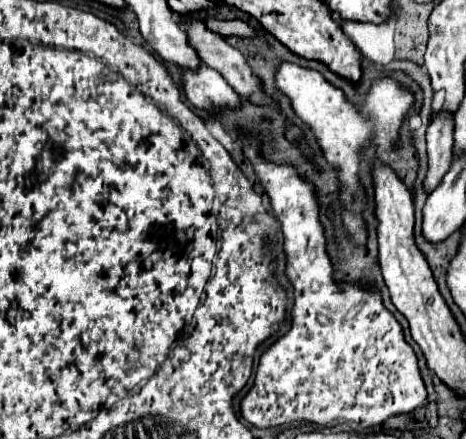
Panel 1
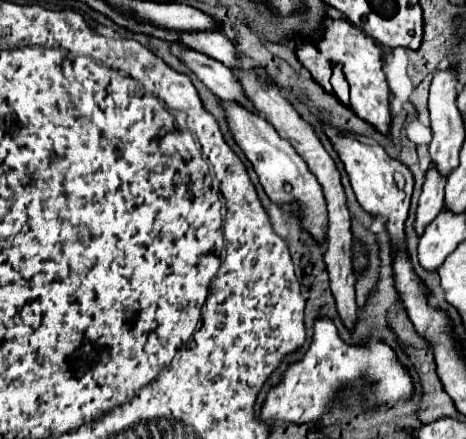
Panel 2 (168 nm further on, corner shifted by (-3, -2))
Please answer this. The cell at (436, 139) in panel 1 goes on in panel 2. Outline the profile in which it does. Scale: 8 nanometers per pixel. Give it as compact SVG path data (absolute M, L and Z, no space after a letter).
M429 168L423 184L423 194L417 206L417 218L413 224L417 236L421 236L427 224L431 224L431 220L435 220L435 216L443 210L443 194L445 194L443 188L445 188L445 178L435 168Z

